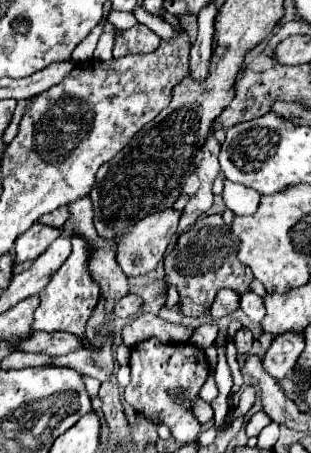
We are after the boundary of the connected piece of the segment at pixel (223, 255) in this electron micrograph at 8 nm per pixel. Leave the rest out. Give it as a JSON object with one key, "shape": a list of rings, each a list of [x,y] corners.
{"shape":[[[222,214],[202,216],[188,232],[184,232],[174,250],[164,258],[166,286],[174,284],[180,294],[182,312],[186,316],[200,316],[216,298],[216,292],[230,288],[238,294],[246,294],[250,280],[254,278],[250,268],[238,260],[238,238],[232,228],[222,220]]]}

